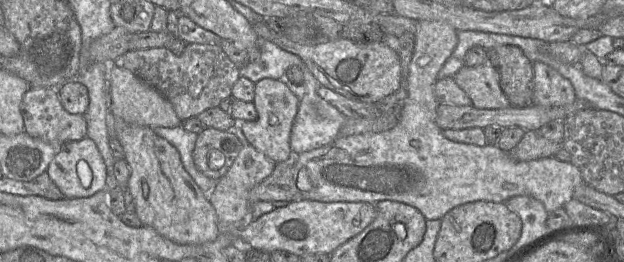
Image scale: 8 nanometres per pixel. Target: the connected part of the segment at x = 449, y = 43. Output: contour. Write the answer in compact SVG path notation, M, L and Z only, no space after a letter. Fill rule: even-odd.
M422 20L419 21L418 29L415 34L415 48L412 56L412 60L409 64L409 71L404 80L404 85L407 90L407 98L403 107L400 120L398 124L389 131L381 133L365 133L352 135L345 138L337 138L332 143L322 146L317 149L313 149L298 155L296 161L297 175L301 169L306 169L309 179L311 181L311 189L307 192L302 191L302 200L313 200L320 202L368 202L376 204L379 201L390 200L396 202L402 202L418 209L427 220L441 220L450 210L457 206L464 205L470 202L476 201L489 201L494 203L505 203L510 198L515 196L531 196L541 201L548 213L552 213L557 209L563 208L564 205L572 199L574 190L585 184L579 169L572 163L561 162L552 157L547 157L532 161L516 161L509 152L505 152L493 145L477 146L472 144L466 144L461 142L454 142L447 139L443 130L439 128L436 123L436 109L438 101L435 96L435 84L439 79L439 72L441 71L447 60L453 55L453 52L458 43L458 31L451 25L442 21Z

